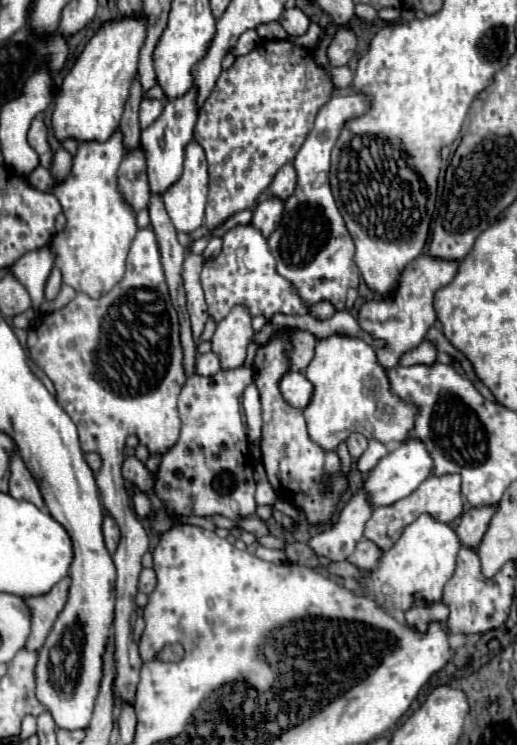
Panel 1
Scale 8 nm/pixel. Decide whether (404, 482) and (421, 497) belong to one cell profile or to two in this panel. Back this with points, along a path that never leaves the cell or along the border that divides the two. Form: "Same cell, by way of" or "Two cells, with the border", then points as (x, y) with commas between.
Two cells, with the border (373, 507), (391, 506), (394, 502), (410, 496), (431, 475)

